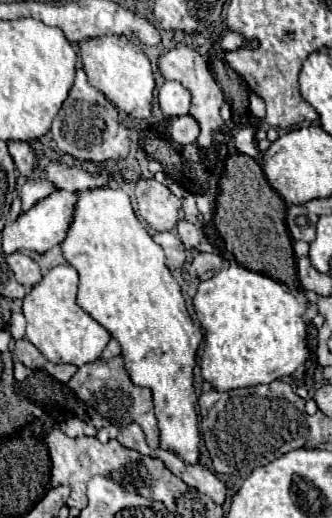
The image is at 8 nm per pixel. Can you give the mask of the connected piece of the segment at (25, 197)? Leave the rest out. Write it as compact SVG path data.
M37 174L35 180L27 180L23 184L21 190L21 202L23 202L23 212L29 210L33 204L37 204L39 200L43 200L45 196L49 196L55 190L53 184L49 184L47 180L43 180L43 174Z

